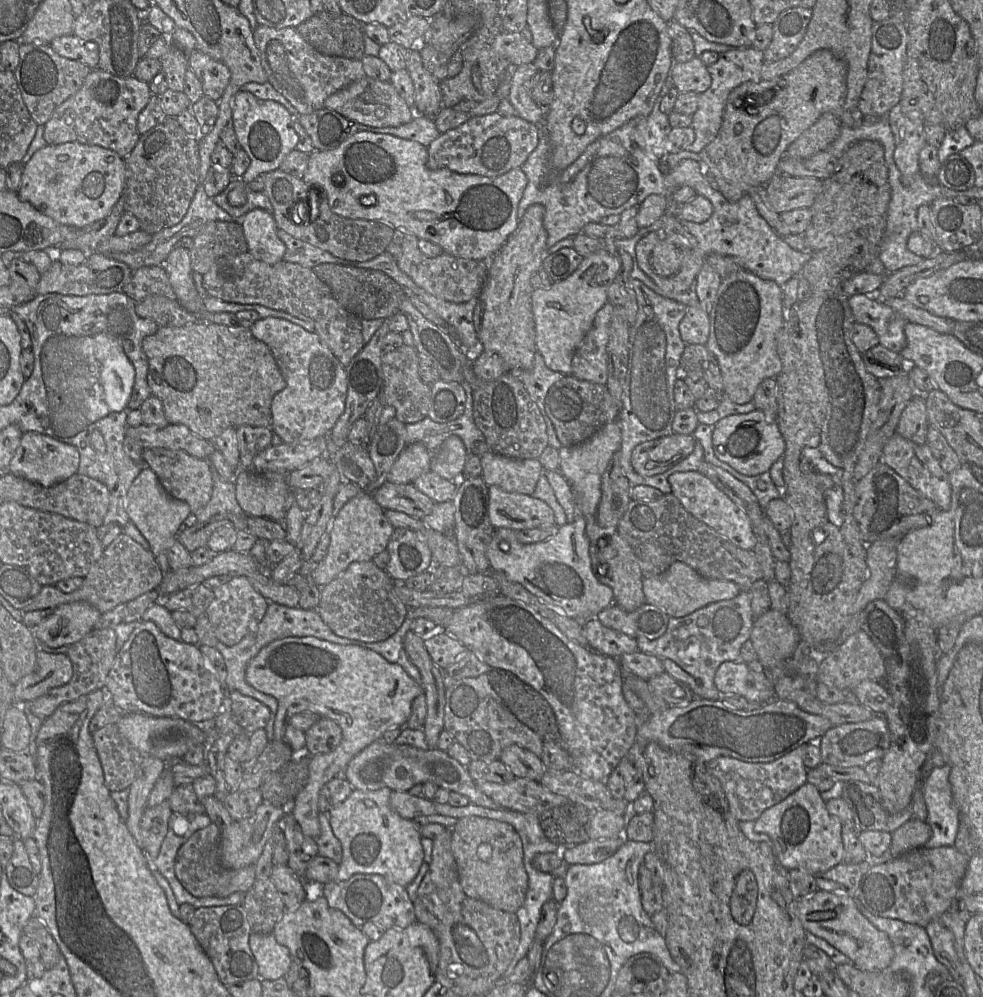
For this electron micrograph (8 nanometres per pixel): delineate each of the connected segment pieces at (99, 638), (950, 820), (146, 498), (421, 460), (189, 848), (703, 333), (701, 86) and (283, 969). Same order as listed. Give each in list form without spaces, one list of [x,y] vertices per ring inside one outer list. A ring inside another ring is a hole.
[[[113,628],[93,629],[84,638],[68,646],[66,655],[70,659],[73,668],[71,680],[67,684],[53,688],[29,702],[27,705],[28,711],[44,721],[62,704],[72,702],[95,690],[104,689],[117,652],[116,633]]]
[[[945,764],[942,767],[934,767],[923,783],[923,797],[927,807],[926,822],[931,827],[931,837],[924,848],[954,847],[955,838],[959,826],[959,813],[952,796],[951,785],[948,780],[950,767]]]
[[[144,466],[127,491],[126,512],[130,522],[137,527],[149,543],[150,551],[163,574],[170,571],[168,552],[184,526],[185,520],[191,514],[190,506],[185,501],[168,494],[155,472],[150,467]]]
[[[421,442],[406,445],[393,463],[387,481],[412,484],[416,478],[430,469],[431,454]]]
[[[210,823],[207,827],[193,833],[177,852],[175,875],[181,885],[195,897],[228,897],[235,892],[246,893],[256,880],[254,865],[232,870],[221,864],[220,835],[220,828],[216,824]]]
[[[700,305],[688,306],[679,332],[686,345],[706,345],[710,333],[709,313]]]
[[[694,57],[687,62],[675,62],[669,76],[674,88],[680,93],[702,93],[711,86],[712,82],[707,66],[699,57]]]
[[[252,932],[249,946],[259,968],[259,977],[277,980],[285,977],[291,966],[291,953],[277,942],[274,935]]]

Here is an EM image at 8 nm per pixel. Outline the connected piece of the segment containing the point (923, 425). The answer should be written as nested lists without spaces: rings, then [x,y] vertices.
[[[915,395],[903,410],[896,433],[916,444],[926,443],[929,421],[923,395]]]

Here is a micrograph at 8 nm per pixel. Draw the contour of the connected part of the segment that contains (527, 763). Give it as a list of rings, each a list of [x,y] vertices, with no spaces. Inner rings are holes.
[[[517,745],[505,748],[499,761],[510,770],[515,778],[539,782],[546,772],[540,757]]]

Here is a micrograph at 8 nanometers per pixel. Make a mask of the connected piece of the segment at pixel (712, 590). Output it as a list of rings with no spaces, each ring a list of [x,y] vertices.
[[[676,561],[667,570],[642,583],[646,603],[664,610],[670,617],[683,617],[710,603],[734,598],[741,593],[741,587],[733,581],[708,579],[699,575],[689,565]]]

